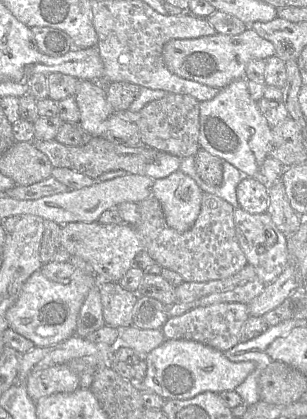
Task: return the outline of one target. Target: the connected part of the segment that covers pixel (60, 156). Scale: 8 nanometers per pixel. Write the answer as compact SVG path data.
M92 137L82 146L63 145L55 139L49 141L33 140L32 143L47 156L53 168L68 168L93 179L115 170L125 170L133 175L144 174L146 164L152 160L152 157L158 151L142 144L128 147L106 140L103 137Z

